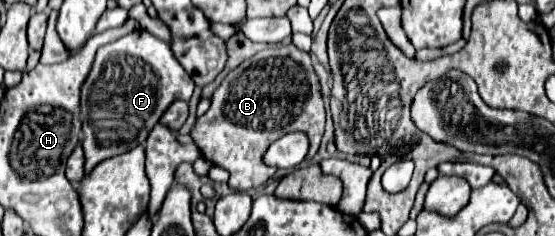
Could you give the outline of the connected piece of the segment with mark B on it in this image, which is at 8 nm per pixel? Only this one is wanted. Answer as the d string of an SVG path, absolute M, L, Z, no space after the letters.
M281 44L257 52L225 76L211 96L209 110L195 122L191 138L205 160L231 174L229 186L245 192L271 178L271 168L261 160L271 142L287 132L305 132L309 136L307 160L311 160L319 150L323 126L325 106L311 56L293 44Z

